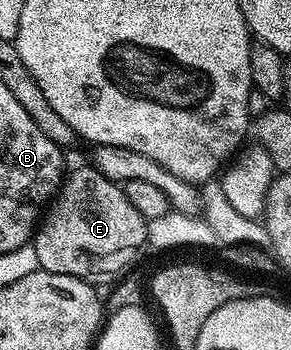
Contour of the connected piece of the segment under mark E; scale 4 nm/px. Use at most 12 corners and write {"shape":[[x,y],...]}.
{"shape":[[92,166],[64,177],[31,241],[40,271],[127,267],[147,221]]}

